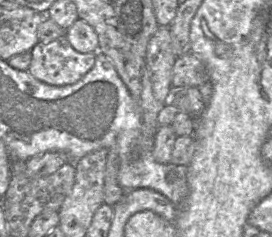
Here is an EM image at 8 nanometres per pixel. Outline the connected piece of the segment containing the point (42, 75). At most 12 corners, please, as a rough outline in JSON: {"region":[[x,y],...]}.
{"region":[[66,35],[38,42],[28,71],[53,86],[89,72],[96,53],[76,51]]}

